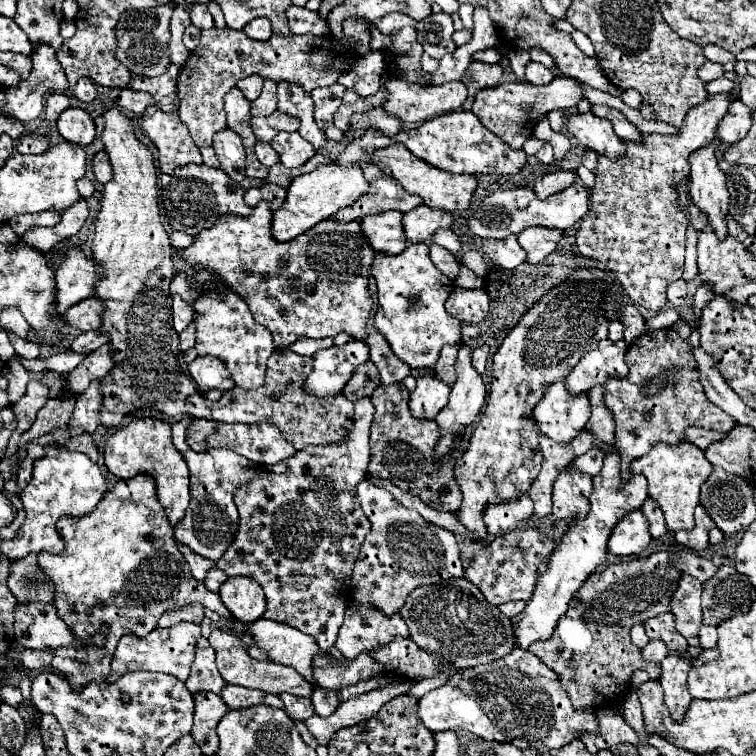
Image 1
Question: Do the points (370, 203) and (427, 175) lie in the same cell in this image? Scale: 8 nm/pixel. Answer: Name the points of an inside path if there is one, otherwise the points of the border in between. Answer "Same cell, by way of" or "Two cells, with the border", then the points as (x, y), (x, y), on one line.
Two cells, with the border (372, 163), (385, 172), (387, 176), (392, 176), (395, 180), (398, 180), (398, 183), (401, 183), (401, 186), (409, 194), (420, 196), (422, 203)

